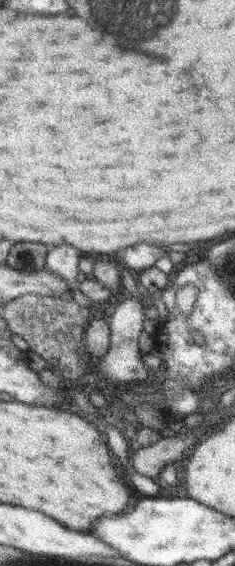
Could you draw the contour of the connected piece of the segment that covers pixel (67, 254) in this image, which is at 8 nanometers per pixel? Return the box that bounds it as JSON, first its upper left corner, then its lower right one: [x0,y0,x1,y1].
[44,244,93,310]

